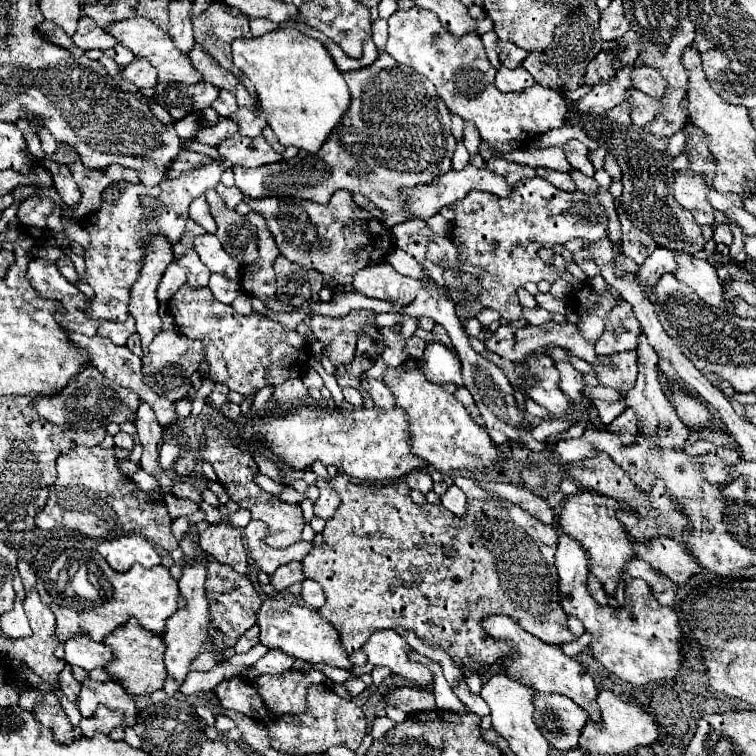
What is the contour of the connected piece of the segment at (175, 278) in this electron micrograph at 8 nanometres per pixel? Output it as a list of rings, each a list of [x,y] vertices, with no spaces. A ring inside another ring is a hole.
[[[172,262],[168,266],[168,272],[164,272],[164,276],[162,276],[160,284],[158,284],[158,290],[156,290],[158,302],[166,304],[174,296],[174,292],[186,282],[186,276],[188,276],[188,270],[186,268],[180,268],[178,264]]]

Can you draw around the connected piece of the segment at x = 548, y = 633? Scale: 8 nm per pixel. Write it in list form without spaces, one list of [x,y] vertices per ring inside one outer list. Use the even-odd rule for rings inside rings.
[[[338,474],[334,478],[332,486],[334,486],[334,490],[336,490],[336,494],[340,496],[342,502],[336,508],[336,514],[326,522],[326,528],[322,532],[324,544],[322,546],[312,546],[312,552],[302,560],[302,574],[304,574],[304,578],[316,580],[322,586],[324,596],[326,596],[326,604],[318,612],[338,628],[342,646],[346,648],[348,654],[356,652],[368,640],[368,636],[372,632],[382,630],[382,628],[402,626],[402,628],[414,630],[418,634],[418,638],[422,638],[424,642],[442,646],[442,650],[448,652],[454,658],[454,662],[458,664],[460,670],[476,672],[480,668],[480,664],[492,666],[500,660],[500,656],[504,658],[504,656],[510,654],[510,652],[500,652],[500,644],[486,644],[486,632],[480,626],[480,622],[486,620],[488,616],[494,616],[494,614],[510,616],[526,632],[534,634],[536,638],[540,638],[542,642],[548,642],[548,644],[562,644],[562,642],[572,642],[574,640],[574,636],[570,634],[568,624],[566,624],[568,616],[564,616],[564,610],[560,608],[560,602],[558,602],[558,598],[560,598],[558,596],[558,574],[556,574],[556,566],[554,566],[554,554],[556,554],[556,548],[558,548],[558,534],[556,534],[554,526],[542,524],[534,514],[522,510],[520,506],[516,506],[512,502],[504,502],[504,500],[476,500],[476,498],[470,498],[464,516],[456,516],[456,514],[448,512],[442,504],[422,504],[422,506],[418,506],[418,504],[412,502],[410,488],[408,488],[406,482],[354,484],[354,482],[348,480],[348,476]]]

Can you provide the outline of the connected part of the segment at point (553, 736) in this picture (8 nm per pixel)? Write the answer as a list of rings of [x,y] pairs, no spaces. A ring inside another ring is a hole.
[[[536,694],[534,722],[556,750],[568,752],[578,748],[578,738],[588,724],[588,714],[566,696]]]

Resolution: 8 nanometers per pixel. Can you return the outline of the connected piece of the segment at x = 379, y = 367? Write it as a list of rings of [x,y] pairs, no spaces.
[[[400,324],[392,326],[392,328],[382,328],[380,330],[382,334],[382,340],[386,344],[384,352],[380,354],[378,362],[366,372],[362,374],[362,378],[376,378],[376,380],[382,380],[382,370],[386,370],[388,366],[390,368],[396,368],[400,366],[408,356],[414,356],[414,358],[422,358],[424,354],[424,348],[426,348],[426,342],[412,336],[412,338],[402,338],[400,336]]]

